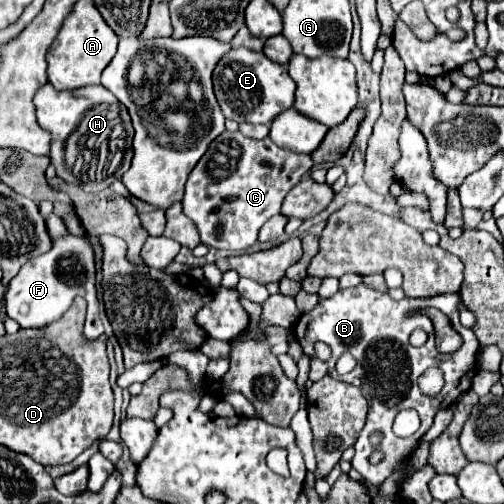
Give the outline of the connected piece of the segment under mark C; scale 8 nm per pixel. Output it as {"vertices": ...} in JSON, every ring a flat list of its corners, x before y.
{"vertices":[[240,131,220,133,192,169,182,199,184,213,196,223,200,241,214,249,242,251,256,243,260,227,276,213,288,191,310,171,310,155,298,155,276,147,270,137,262,141,244,137]]}

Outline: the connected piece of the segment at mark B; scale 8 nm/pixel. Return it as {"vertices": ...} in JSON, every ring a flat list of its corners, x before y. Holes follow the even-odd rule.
{"vertices":[[364,283,356,285,356,287,348,287,348,289,340,289,336,295,328,297,328,299,320,299,316,303,316,307,308,313,302,313,300,319,294,325,294,339,302,345,304,355,310,359,310,371,308,371,308,379,310,381,320,381,322,377,334,377,338,381,344,383,352,383,356,385,362,395,368,399,368,419,364,425,364,431,360,433,354,449,354,459,352,459,352,467,362,473,370,483,374,483,376,487,380,487,380,483,394,471,396,463,400,459,406,457,406,453,418,443,418,439,430,429,434,415,440,409,446,409,454,403,454,399,458,399,458,395,462,395,462,391,468,391,472,387,472,377,478,371,478,353,480,353,480,343,474,335,472,329,466,329,464,325,460,325,458,321,458,295,456,293,446,293,446,295,434,295,434,299,410,299,404,297,400,301,392,299,388,293,380,293,374,291,370,287,366,287],[416,307,436,307,442,313,446,313,446,317,450,319,450,325,464,337,464,343,458,351,442,355,434,349,434,325,426,315,412,315,412,317,404,317,410,309],[414,329,424,329,428,333,428,341,422,347,412,347,410,345,410,333],[316,341,324,341,330,345,332,349,332,357,330,361,320,361,314,353,314,343],[342,353,352,353,356,359,356,367,346,373,346,375,338,375,336,373,336,359],[430,367,438,367,444,373,444,387,438,395,434,397,426,397,420,393,418,389,418,377,430,369],[372,409,384,409,384,423,382,423,382,431,384,439,382,445,372,447,368,443,368,437,372,433],[402,409,416,409,420,419,422,419,422,429,418,429,412,437,398,437,392,431,392,423,398,411],[374,451,382,451,384,459,376,466,370,463,370,455]]}

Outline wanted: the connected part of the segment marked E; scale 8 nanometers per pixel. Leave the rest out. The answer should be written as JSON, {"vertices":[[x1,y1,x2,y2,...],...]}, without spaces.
{"vertices":[[244,47,232,49,218,61,212,79,214,79,214,93,218,105,224,111,224,117,234,119,238,123,248,121,270,125,276,115,294,105,296,83,288,75,288,69,284,65,272,63,264,53,256,53]]}

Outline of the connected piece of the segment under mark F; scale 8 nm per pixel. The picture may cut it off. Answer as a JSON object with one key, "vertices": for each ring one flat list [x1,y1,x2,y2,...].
{"vertices":[[68,235,64,239,54,239,52,251,30,259,10,281,4,297,8,317,18,321,20,327,46,327,64,315,76,295,82,295,87,301,83,335,86,339,98,339,104,333,104,327,98,317,94,251,84,237]]}

